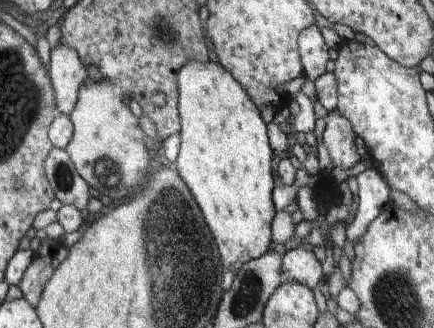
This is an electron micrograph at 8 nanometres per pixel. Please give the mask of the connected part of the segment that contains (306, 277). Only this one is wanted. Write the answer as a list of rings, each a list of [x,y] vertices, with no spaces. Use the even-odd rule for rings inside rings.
[[[302,245],[283,255],[280,266],[280,280],[283,283],[300,282],[314,290],[322,278],[323,264],[318,262],[313,252],[302,248]]]

